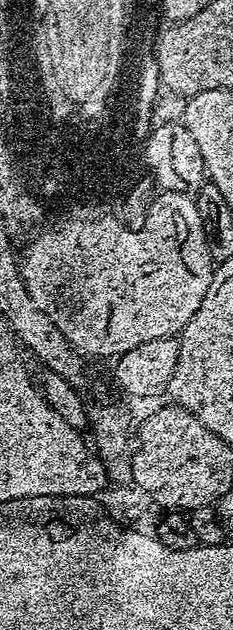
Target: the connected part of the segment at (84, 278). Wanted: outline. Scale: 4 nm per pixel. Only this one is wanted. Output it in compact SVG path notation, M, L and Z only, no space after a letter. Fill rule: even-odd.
M171 192L158 193L154 197L147 211L147 224L144 225L145 234L125 234L125 230L117 230L117 226L61 226L61 230L53 230L48 240L43 244L34 244L33 250L19 258L21 279L35 304L50 317L56 328L63 332L63 336L74 349L82 355L94 354L97 358L116 359L118 356L131 352L131 348L139 348L139 344L147 344L147 340L159 340L180 335L181 329L195 316L199 304L203 304L203 296L207 296L207 288L213 279L215 263L209 255L207 240L203 236L203 224L199 220L197 203L188 194Z

